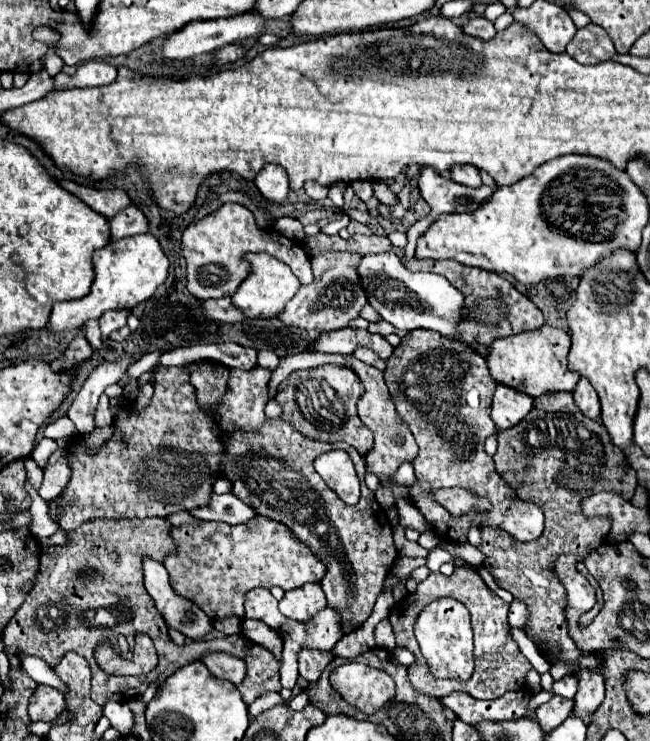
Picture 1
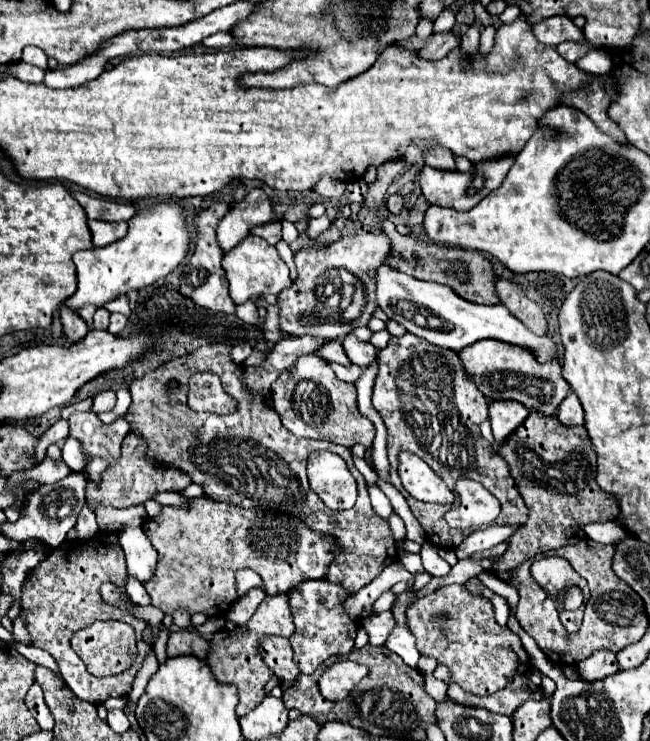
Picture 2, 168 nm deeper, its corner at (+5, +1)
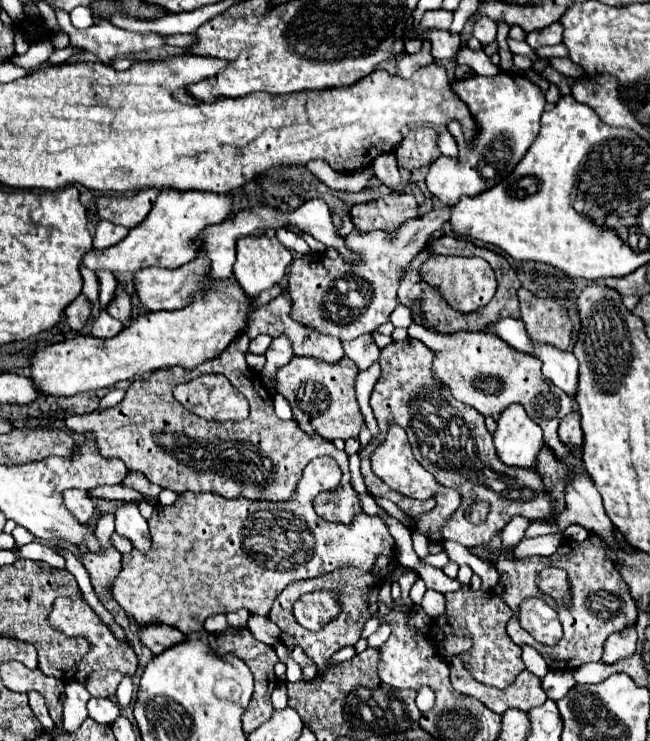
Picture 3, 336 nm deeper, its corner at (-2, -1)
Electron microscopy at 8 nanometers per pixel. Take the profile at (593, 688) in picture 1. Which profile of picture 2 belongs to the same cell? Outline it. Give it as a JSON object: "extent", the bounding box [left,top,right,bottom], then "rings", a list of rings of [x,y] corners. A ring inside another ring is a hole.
{"extent":[578,650,620,680],"rings":[[[596,650],[592,656],[578,662],[578,668],[582,674],[580,678],[584,680],[600,680],[620,670],[616,654],[612,650]]]}

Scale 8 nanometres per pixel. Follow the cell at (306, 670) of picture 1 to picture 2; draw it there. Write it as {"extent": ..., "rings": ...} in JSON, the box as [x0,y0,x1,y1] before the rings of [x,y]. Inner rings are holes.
{"extent":[288,578,360,674],"rings":[[[324,578],[310,582],[306,580],[288,592],[295,624],[290,642],[294,648],[294,662],[300,666],[302,674],[312,674],[330,656],[344,656],[352,650],[360,626],[354,626],[354,622],[344,610],[344,600],[350,596],[352,594],[346,594],[346,590],[326,582]]]}

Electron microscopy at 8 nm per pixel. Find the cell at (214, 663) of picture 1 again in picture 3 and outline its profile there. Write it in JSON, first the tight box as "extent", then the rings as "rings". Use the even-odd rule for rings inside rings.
{"extent":[139,624,185,654],"rings":[[[159,624],[159,626],[145,626],[139,634],[141,642],[153,652],[153,654],[161,654],[165,652],[167,648],[171,648],[173,644],[179,644],[179,642],[185,642],[185,634],[179,632],[177,628],[173,626],[165,626],[165,624]]]}

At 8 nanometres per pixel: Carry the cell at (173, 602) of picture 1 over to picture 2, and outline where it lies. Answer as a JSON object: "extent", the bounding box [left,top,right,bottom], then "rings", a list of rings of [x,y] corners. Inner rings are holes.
{"extent":[118,526,156,582],"rings":[[[122,526],[118,530],[118,540],[126,556],[128,574],[136,576],[140,582],[148,580],[156,568],[156,550],[150,544],[142,526]]]}

